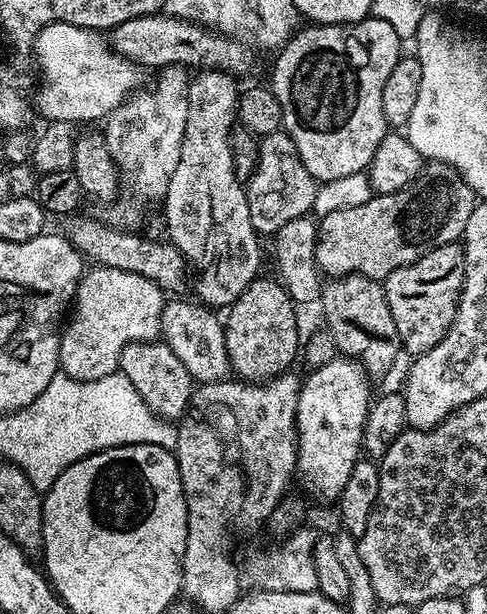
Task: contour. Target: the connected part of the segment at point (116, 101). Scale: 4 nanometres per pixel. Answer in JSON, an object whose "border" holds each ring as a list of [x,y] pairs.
{"border":[[[49,23],[32,44],[36,67],[42,70],[38,111],[43,120],[81,125],[89,119],[105,120],[131,98],[139,68],[114,52],[99,32],[71,23]]]}

